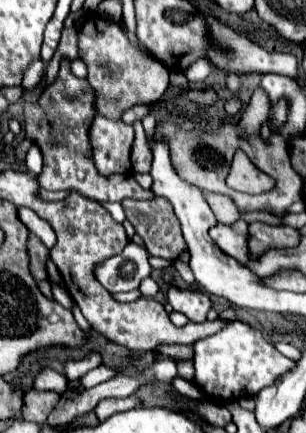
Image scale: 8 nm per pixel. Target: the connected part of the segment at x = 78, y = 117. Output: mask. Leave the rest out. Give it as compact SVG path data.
M62 59L60 73L38 97L38 101L24 103L24 137L40 147L44 155L44 169L38 177L40 187L48 191L68 191L76 189L88 199L124 201L124 199L152 199L152 191L142 189L132 175L112 175L102 177L92 161L92 147L88 141L88 131L96 115L96 91L86 79L78 79L70 69L70 59Z

